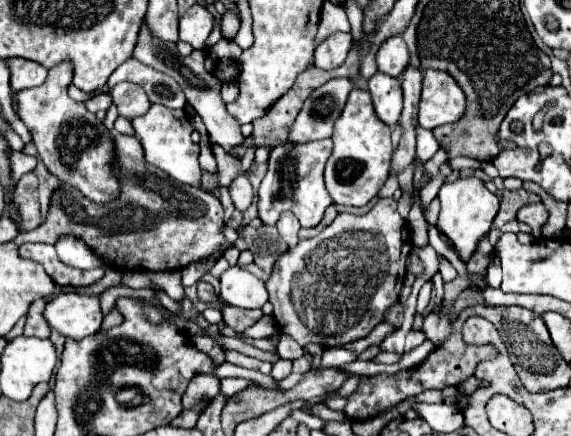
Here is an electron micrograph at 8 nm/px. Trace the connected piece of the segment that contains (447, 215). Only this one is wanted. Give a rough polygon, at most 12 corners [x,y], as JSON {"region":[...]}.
{"region":[[485,181],[439,189],[437,227],[469,261],[499,211]]}

